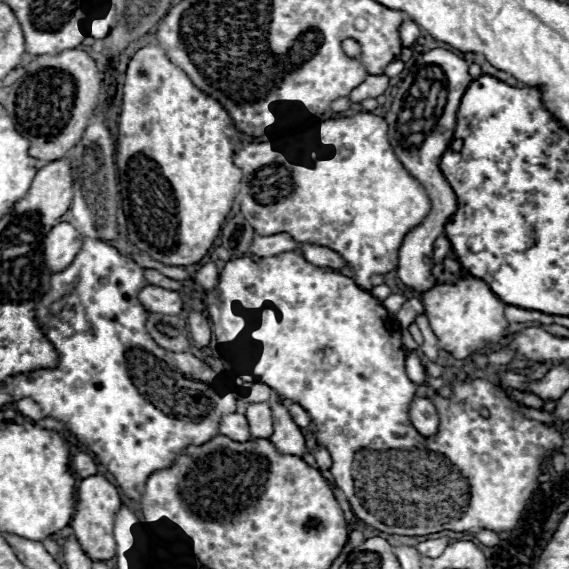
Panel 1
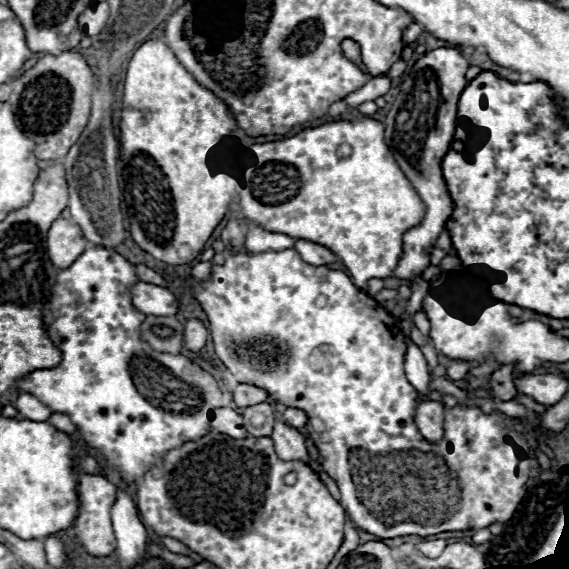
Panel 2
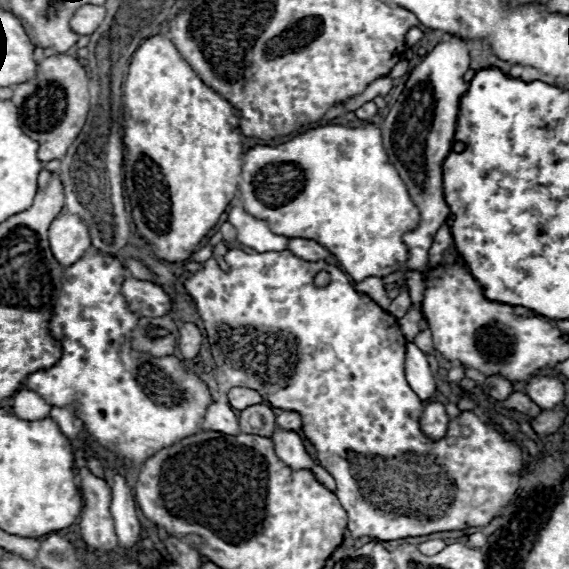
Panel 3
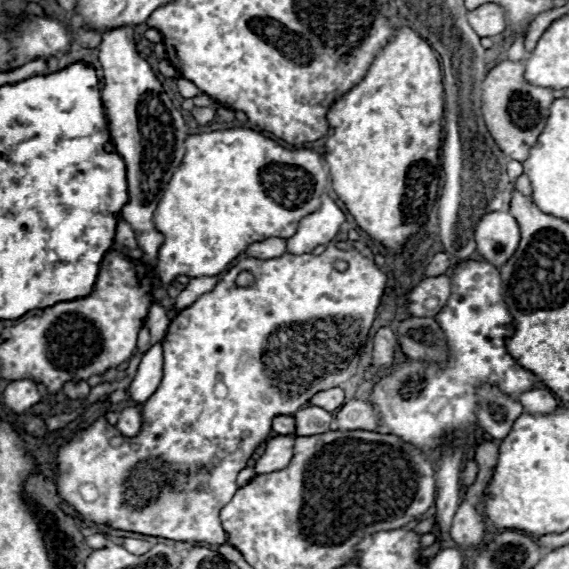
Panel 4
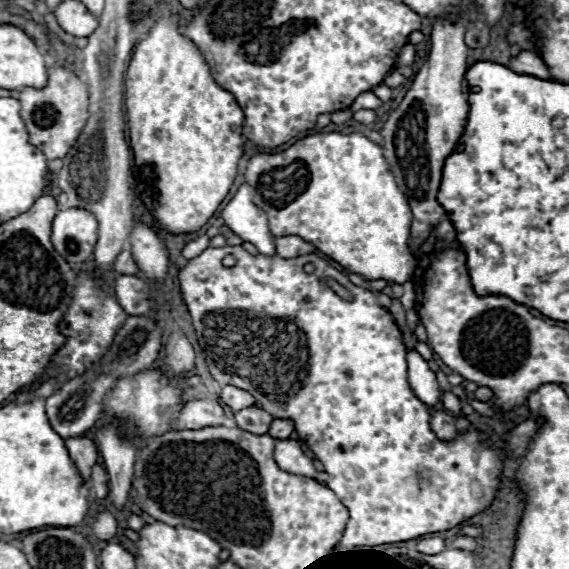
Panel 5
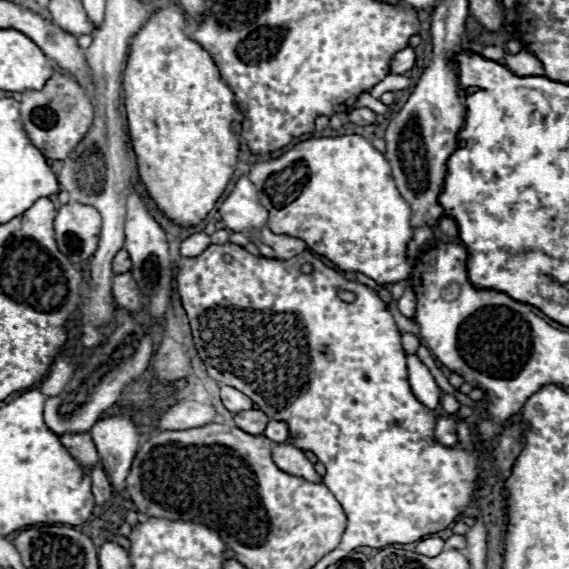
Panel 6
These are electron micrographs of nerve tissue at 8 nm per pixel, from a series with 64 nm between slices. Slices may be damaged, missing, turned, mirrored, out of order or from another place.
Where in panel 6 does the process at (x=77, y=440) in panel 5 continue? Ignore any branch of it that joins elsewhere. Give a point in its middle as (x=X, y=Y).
(x=79, y=445)

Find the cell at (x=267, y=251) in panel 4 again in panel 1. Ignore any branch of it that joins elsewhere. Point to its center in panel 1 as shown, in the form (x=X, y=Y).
(x=322, y=257)

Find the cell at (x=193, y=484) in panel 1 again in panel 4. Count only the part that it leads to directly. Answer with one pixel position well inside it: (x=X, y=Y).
(x=294, y=526)

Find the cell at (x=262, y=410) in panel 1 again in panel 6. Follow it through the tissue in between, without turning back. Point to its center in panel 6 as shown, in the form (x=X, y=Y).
(x=253, y=423)

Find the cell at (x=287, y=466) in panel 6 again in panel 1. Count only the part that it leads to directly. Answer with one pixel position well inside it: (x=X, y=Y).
(x=287, y=439)

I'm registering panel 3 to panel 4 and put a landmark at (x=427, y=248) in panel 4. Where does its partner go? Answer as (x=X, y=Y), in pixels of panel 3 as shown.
(x=141, y=248)

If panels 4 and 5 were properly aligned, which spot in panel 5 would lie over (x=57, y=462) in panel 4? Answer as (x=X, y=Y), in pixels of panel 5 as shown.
(x=511, y=462)

